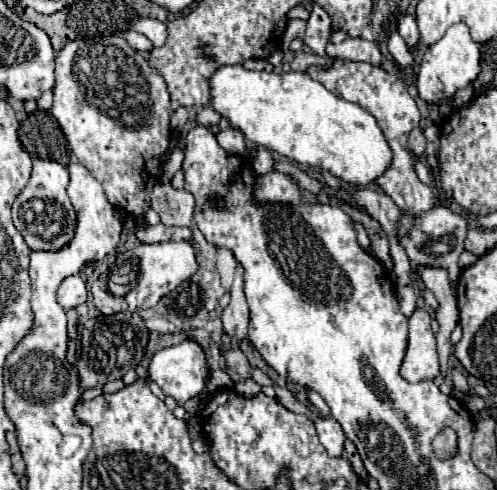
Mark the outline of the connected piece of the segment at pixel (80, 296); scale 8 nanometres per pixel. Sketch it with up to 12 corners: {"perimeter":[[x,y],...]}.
{"perimeter":[[68,276],[58,288],[64,310],[86,302],[80,276]]}

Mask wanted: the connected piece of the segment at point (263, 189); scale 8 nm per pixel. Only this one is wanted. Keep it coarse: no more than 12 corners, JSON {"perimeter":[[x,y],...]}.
{"perimeter":[[278,170],[256,180],[258,202],[302,202],[300,184]]}

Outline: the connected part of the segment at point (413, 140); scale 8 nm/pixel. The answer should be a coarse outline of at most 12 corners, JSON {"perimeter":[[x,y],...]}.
{"perimeter":[[422,128],[408,136],[408,148],[416,156],[426,154],[426,138]]}

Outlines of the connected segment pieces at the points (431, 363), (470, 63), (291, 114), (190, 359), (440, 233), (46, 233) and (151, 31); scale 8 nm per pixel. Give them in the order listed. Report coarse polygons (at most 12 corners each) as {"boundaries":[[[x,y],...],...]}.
{"boundaries":[[[416,308],[408,318],[408,348],[400,376],[436,378],[436,338],[430,316]],[[454,24],[428,46],[416,87],[438,104],[480,74],[480,48]],[[220,68],[212,106],[248,140],[366,188],[376,118],[306,72]],[[192,340],[156,352],[148,380],[178,404],[208,378],[204,350]],[[446,206],[402,216],[412,266],[442,266],[456,282],[468,218]],[[32,156],[12,220],[30,250],[74,236],[68,170]],[[136,18],[132,30],[146,34],[154,46],[166,42],[166,24]]]}

